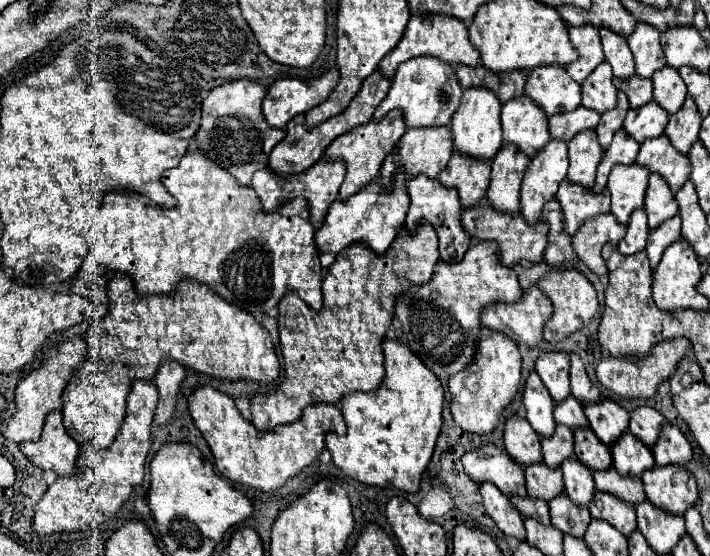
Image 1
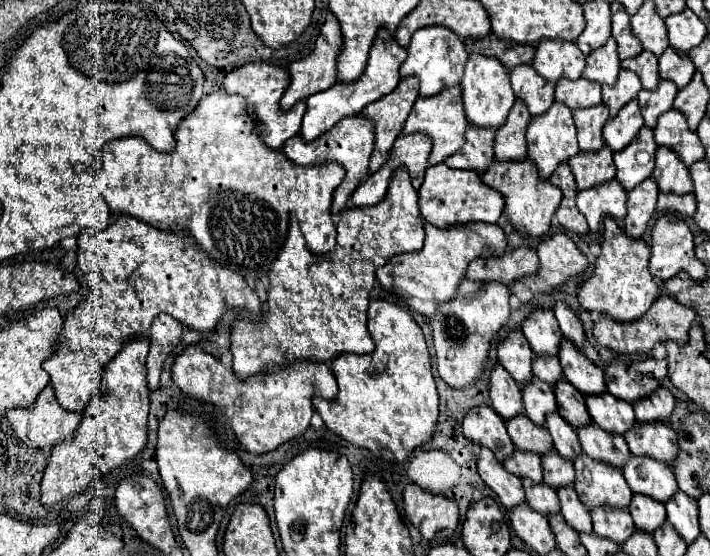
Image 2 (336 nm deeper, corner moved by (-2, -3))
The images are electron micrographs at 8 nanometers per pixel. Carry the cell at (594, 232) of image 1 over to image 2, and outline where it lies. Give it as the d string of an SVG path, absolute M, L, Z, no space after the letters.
M616 179L608 183L598 183L596 187L578 191L576 207L586 217L590 231L598 233L602 219L626 217L626 191Z

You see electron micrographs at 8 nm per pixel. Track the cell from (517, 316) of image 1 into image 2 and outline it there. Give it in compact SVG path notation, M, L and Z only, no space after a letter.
M518 247L506 251L502 257L474 259L468 265L466 277L472 281L500 281L510 285L514 279L534 275L538 271L538 255L532 247Z

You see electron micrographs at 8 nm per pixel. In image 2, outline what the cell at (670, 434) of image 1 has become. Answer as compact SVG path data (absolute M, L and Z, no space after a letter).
M658 387L650 395L636 401L632 407L634 407L636 419L640 423L654 421L654 419L668 419L672 409L674 409L674 395L668 389Z

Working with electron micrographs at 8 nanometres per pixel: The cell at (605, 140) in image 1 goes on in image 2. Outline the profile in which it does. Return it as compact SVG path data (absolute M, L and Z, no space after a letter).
M620 69L618 81L612 87L602 87L602 103L610 107L610 117L614 117L628 101L632 101L640 89L642 83L638 75L628 69Z

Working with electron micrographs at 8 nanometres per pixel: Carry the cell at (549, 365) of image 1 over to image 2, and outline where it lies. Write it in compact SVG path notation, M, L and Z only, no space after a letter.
M536 309L530 313L522 321L522 333L536 355L558 355L562 331L552 309Z

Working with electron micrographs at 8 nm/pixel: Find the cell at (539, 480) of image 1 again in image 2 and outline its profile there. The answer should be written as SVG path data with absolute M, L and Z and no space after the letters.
M516 415L512 419L506 421L506 429L510 439L514 441L516 449L522 451L536 451L540 455L544 455L546 451L554 449L552 445L552 437L548 435L546 427L538 427L534 425L526 415Z

